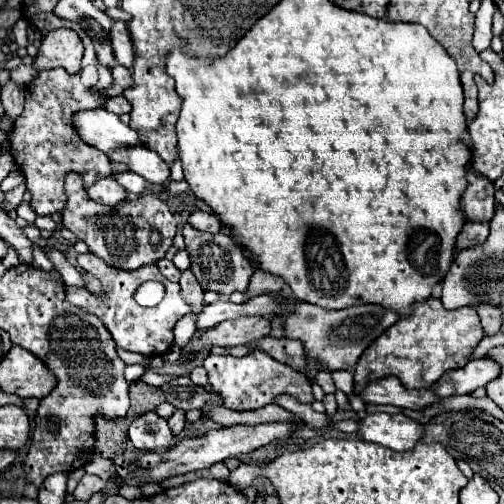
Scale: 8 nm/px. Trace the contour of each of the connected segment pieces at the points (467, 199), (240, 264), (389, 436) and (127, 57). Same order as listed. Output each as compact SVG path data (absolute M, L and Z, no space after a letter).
M467 170L466 178L467 187L461 198L461 210L467 222L489 222L495 212L493 182L471 170Z
M191 224L183 226L183 236L187 244L187 252L191 256L191 272L199 280L203 290L213 290L219 294L231 294L235 290L245 292L249 278L253 274L251 262L245 258L243 250L235 244L235 240L223 232L209 234L209 232L199 232Z
M377 412L359 418L357 436L361 440L375 442L397 452L405 452L411 450L417 444L417 440L423 436L423 428L415 420L403 414L391 416L391 414Z
M115 22L111 28L111 46L117 62L131 68L131 38L127 38L127 24Z

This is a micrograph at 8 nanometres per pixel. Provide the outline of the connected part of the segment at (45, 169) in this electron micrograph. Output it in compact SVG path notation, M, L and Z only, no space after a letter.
M85 44L83 68L77 74L69 74L67 70L41 70L25 88L25 108L21 116L13 124L11 132L11 156L15 158L19 170L25 174L27 190L31 192L31 208L37 214L53 214L65 206L63 180L65 174L75 170L83 176L85 186L91 186L97 176L111 174L109 158L81 140L77 128L73 124L73 116L81 110L105 108L107 94L105 90L113 86L111 68L101 66L95 54L93 44Z

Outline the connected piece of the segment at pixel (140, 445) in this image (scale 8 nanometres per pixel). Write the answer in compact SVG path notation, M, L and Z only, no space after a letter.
M147 412L135 418L127 432L129 440L137 450L157 450L167 448L173 442L173 432L165 418L155 412Z

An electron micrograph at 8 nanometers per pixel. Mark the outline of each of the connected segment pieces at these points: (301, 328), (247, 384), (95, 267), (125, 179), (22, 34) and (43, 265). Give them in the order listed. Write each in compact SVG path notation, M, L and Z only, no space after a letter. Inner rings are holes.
M307 302L295 304L293 314L281 314L285 320L285 336L301 340L305 350L319 358L323 364L329 366L329 370L351 370L363 350L383 334L391 324L395 324L401 316L385 306L377 304L361 304L361 306L351 306L343 310L325 310Z
M257 348L251 350L243 358L235 358L231 354L219 356L219 358L205 358L203 366L209 374L209 384L213 386L215 392L221 394L223 406L227 406L231 410L261 408L265 404L271 404L273 396L277 396L277 394L291 394L291 396L295 396L295 398L299 398L301 402L307 402L307 404L313 402L309 378L305 378L301 372L289 368L287 364L277 362L275 358L271 358L269 354L265 354Z
M87 252L87 254L77 256L77 264L79 264L81 270L95 274L101 280L103 290L111 296L111 300L107 304L103 304L103 308L101 308L101 304L89 292L85 292L85 288L77 288L77 286L67 288L65 300L69 304L81 308L81 310L97 314L99 320L103 320L103 324L111 332L111 336L113 336L113 340L119 348L129 350L129 352L141 352L141 354L165 354L173 346L173 328L185 314L193 312L193 306L185 302L179 284L167 280L159 272L155 262L149 264L149 266L141 266L137 270L119 270L119 268L113 268L113 266L105 264L99 256ZM147 280L159 280L161 284L165 284L165 298L153 308L143 308L133 298L139 284L143 284Z
M123 172L123 174L117 174L117 178L119 178L119 184L121 184L127 192L137 194L137 196L141 196L141 194L145 192L145 188L147 188L147 182L145 182L139 174Z
M19 18L13 26L13 36L15 36L15 42L19 46L27 46L27 20L25 18Z
M33 244L33 246L31 246L31 252L33 252L33 266L35 266L35 268L41 268L41 270L53 270L53 264L49 262L49 258L45 256L45 252L43 252L41 246Z

